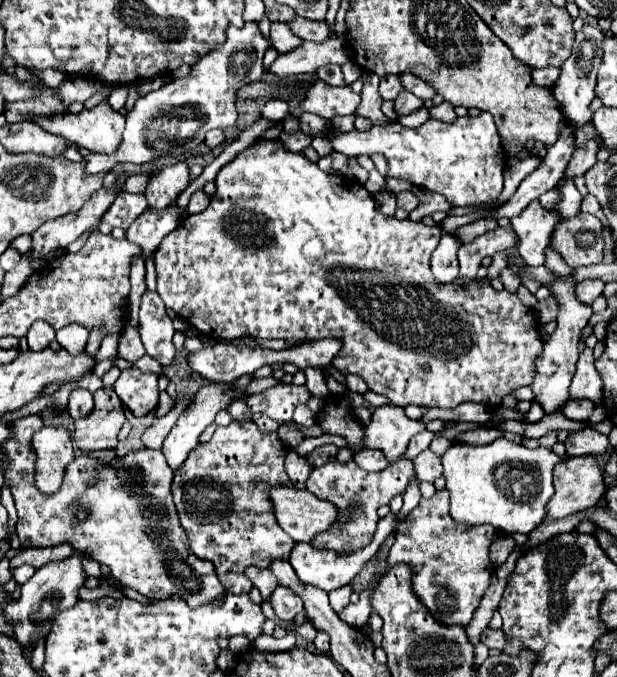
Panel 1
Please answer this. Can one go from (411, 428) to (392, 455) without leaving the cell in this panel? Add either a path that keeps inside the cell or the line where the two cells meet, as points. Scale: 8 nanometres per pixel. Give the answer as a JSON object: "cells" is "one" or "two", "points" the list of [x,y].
{"cells":"one","points":[[401,442]]}

